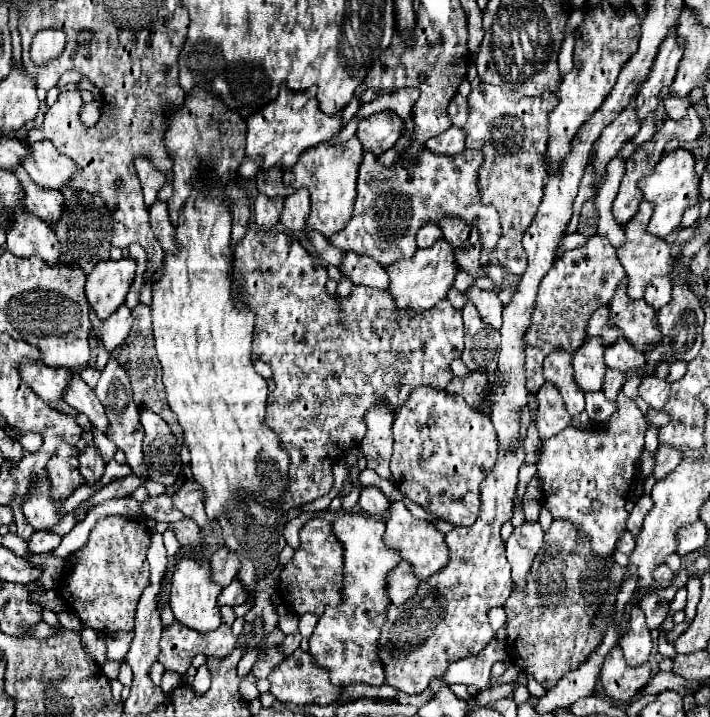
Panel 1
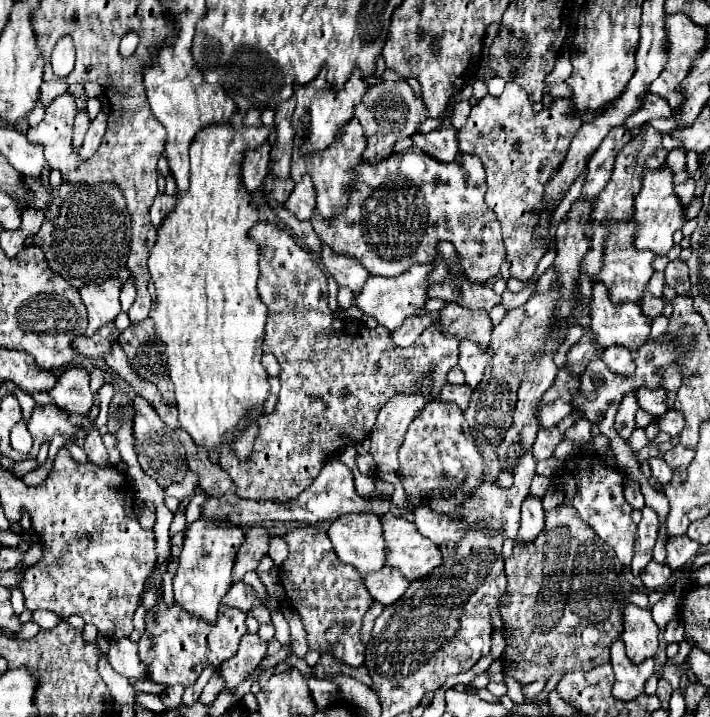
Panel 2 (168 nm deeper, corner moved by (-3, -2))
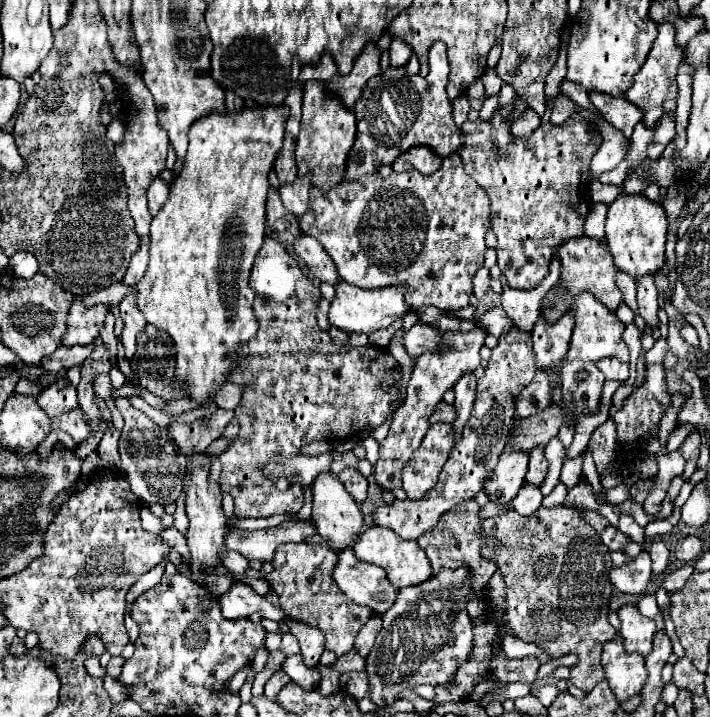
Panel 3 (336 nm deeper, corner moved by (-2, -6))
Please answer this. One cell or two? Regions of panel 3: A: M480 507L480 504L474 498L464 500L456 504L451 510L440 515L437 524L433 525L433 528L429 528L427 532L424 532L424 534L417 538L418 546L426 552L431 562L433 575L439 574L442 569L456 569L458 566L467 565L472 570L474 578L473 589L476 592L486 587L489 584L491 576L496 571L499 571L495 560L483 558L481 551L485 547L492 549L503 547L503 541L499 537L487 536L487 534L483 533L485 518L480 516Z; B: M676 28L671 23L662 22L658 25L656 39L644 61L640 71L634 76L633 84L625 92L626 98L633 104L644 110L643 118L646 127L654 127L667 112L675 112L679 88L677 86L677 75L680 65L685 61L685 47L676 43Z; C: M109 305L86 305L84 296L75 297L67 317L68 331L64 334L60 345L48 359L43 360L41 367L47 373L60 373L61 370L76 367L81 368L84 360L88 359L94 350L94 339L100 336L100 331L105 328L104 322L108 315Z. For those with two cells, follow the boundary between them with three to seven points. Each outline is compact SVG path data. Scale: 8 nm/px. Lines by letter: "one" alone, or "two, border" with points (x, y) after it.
A: one
B: one
C: two, border (93, 343), (77, 344), (62, 345)

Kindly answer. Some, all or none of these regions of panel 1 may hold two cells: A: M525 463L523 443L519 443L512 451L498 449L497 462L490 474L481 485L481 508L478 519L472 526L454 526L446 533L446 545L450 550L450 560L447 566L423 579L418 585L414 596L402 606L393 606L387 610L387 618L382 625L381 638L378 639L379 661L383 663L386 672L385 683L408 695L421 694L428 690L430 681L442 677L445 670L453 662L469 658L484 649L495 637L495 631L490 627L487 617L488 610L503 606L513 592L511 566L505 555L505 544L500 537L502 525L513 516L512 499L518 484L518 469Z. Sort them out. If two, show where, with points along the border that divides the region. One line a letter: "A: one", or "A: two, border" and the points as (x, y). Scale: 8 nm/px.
A: one

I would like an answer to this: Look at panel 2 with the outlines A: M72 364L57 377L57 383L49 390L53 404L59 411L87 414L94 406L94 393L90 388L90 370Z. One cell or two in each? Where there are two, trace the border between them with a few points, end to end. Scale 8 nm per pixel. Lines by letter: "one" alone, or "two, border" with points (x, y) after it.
A: one

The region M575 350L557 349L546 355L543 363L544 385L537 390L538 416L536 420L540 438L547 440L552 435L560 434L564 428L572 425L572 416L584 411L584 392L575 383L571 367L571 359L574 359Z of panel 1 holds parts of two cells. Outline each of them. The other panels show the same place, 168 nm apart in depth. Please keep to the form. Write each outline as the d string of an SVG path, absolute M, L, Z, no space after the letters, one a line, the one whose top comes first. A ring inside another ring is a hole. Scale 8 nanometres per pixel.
M557 349L546 355L543 363L543 376L545 383L557 387L568 413L576 416L584 411L584 392L575 383L571 367L575 350Z
M544 383L537 390L537 397L539 406L536 424L542 441L560 434L564 428L572 425L572 416L568 413L557 387Z

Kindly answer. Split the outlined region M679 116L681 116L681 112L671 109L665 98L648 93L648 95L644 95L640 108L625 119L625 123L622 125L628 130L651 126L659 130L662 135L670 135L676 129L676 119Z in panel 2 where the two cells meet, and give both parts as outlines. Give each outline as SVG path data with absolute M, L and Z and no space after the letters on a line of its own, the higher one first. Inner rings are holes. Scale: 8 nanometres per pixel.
M648 93L648 95L644 95L640 108L637 108L632 116L625 119L625 123L622 125L628 130L639 129L640 127L644 127L644 124L648 120L671 118L674 116L674 112L674 109L670 108L665 98L657 96L657 94Z
M675 109L674 111L674 116L671 118L655 118L653 120L648 120L644 126L654 127L655 129L659 130L662 135L670 135L676 129L676 119L681 116L681 112L679 112L679 110Z

